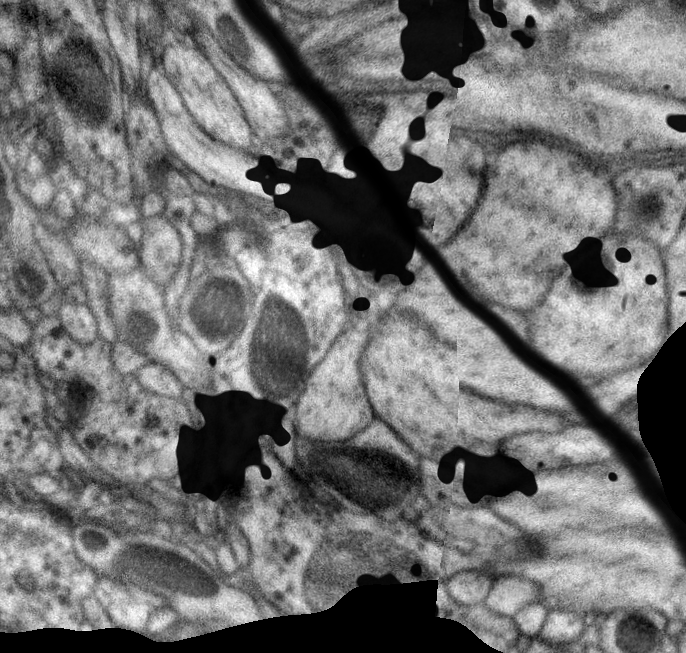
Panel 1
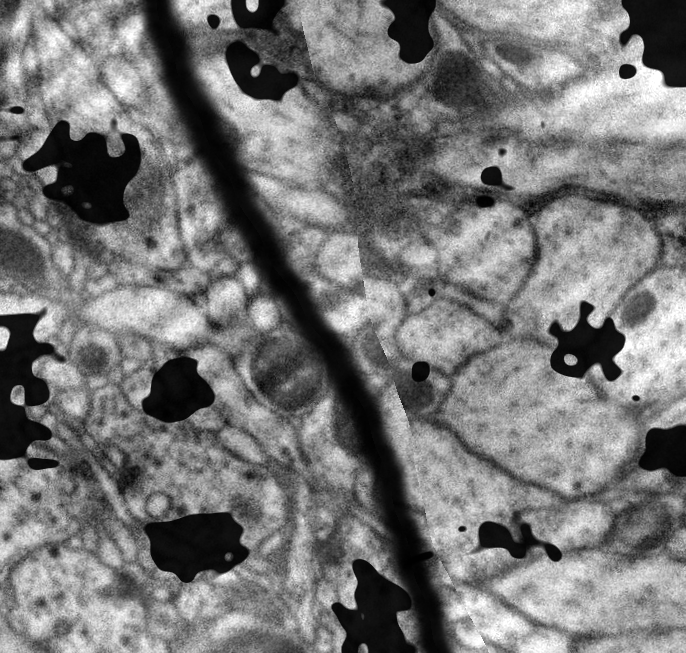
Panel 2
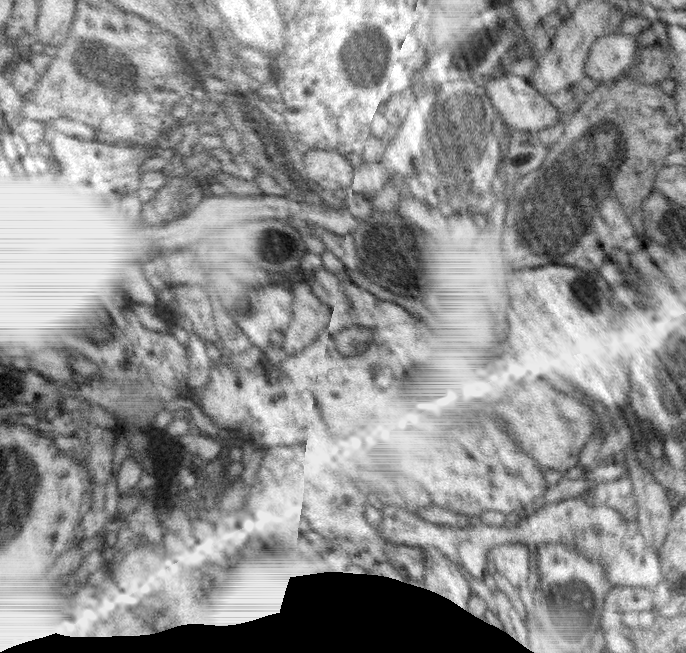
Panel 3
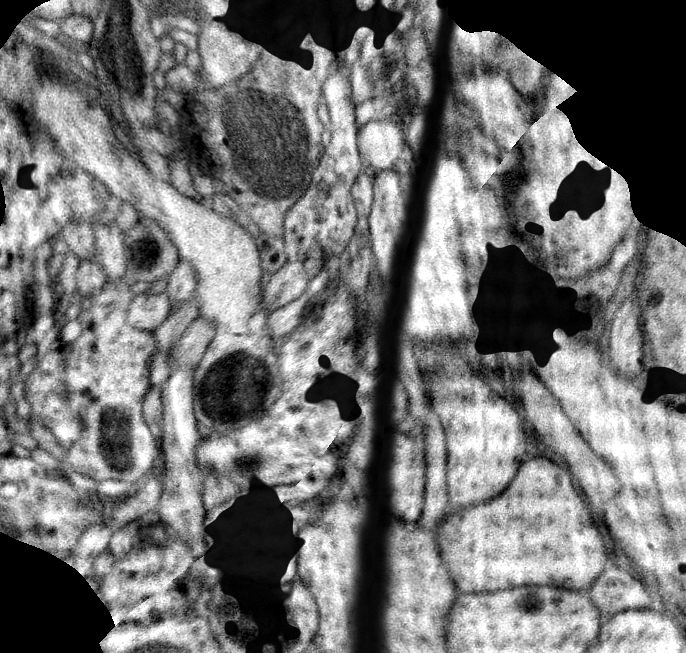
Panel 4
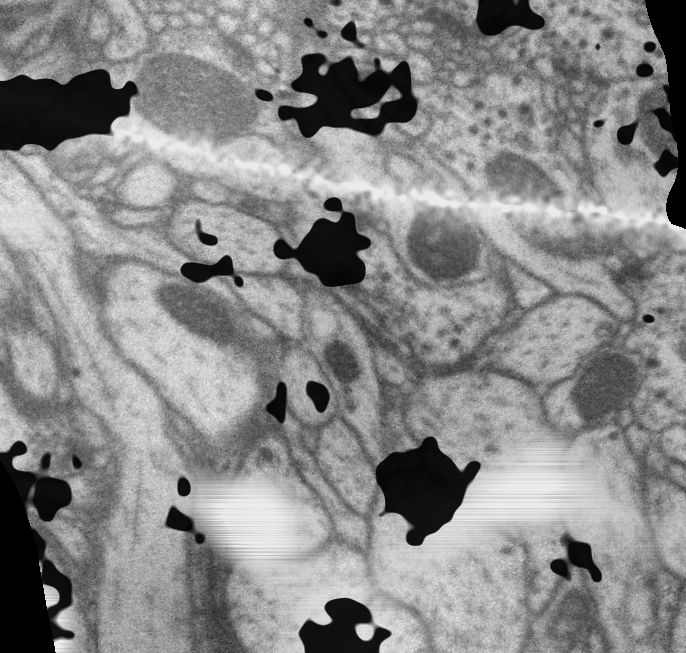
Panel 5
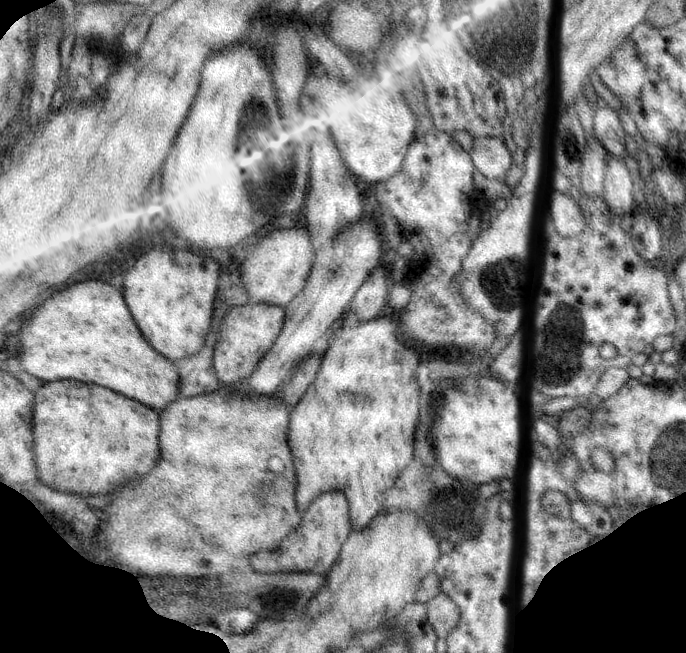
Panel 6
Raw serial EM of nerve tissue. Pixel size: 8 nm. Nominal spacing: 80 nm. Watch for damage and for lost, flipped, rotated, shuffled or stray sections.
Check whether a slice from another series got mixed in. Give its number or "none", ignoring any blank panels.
3

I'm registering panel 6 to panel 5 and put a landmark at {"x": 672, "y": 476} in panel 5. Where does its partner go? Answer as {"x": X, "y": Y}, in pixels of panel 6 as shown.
{"x": 422, "y": 631}

